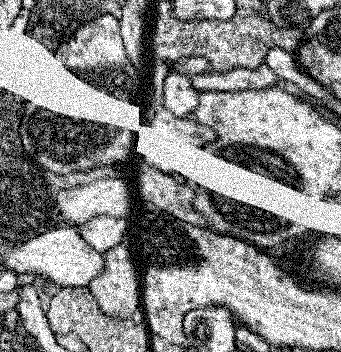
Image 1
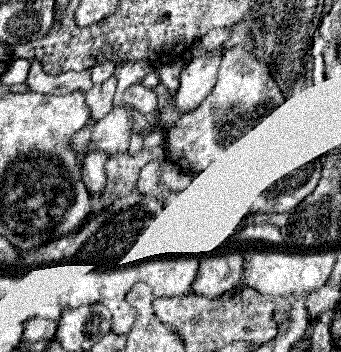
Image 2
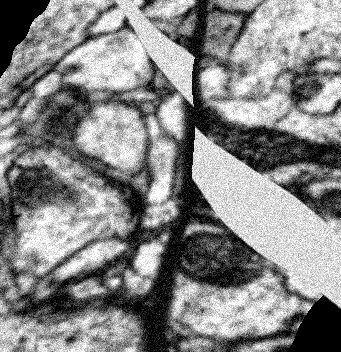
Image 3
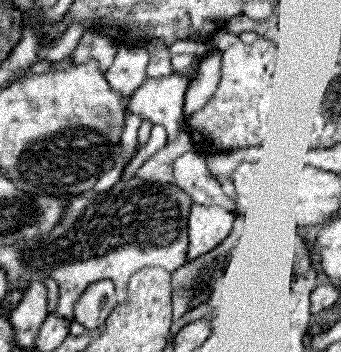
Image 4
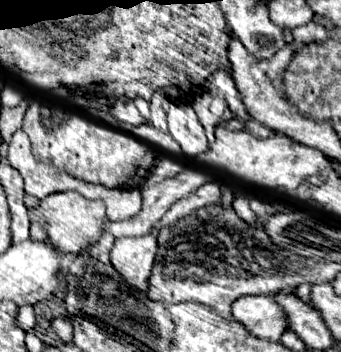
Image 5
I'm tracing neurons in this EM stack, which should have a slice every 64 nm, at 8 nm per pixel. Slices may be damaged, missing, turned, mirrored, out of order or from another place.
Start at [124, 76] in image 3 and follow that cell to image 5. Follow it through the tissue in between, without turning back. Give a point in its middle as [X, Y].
[28, 274]

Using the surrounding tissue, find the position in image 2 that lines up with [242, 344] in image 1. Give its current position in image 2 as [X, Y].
[45, 332]

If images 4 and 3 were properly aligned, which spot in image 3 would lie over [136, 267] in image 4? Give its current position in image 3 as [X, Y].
[245, 97]

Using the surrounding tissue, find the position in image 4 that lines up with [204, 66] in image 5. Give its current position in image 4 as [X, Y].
[101, 5]

